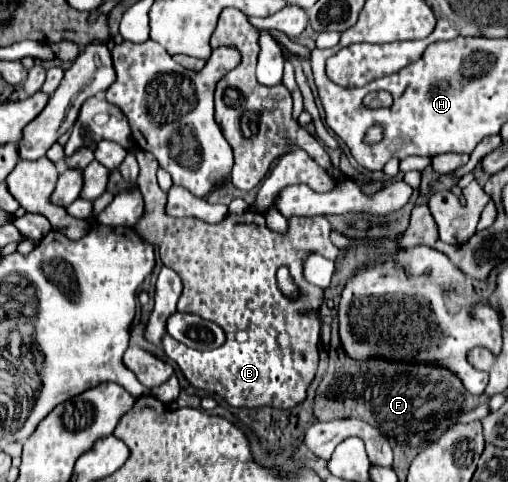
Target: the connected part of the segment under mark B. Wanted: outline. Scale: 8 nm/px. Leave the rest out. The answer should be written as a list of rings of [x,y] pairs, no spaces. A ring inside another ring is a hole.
[[[143,149],[135,151],[137,163],[141,167],[137,185],[145,199],[145,211],[143,219],[135,223],[135,231],[147,239],[147,243],[159,247],[161,261],[165,267],[173,269],[181,281],[183,281],[183,293],[179,297],[177,310],[182,313],[197,313],[203,319],[223,319],[223,329],[227,335],[227,341],[221,349],[215,349],[211,353],[199,353],[193,351],[179,341],[165,337],[163,349],[169,359],[179,361],[179,369],[185,375],[185,379],[201,391],[217,393],[223,397],[229,405],[241,405],[241,407],[275,407],[275,409],[291,409],[297,407],[307,399],[307,389],[313,383],[319,367],[319,321],[307,319],[301,315],[301,311],[313,303],[317,303],[315,295],[323,295],[323,291],[303,279],[303,271],[299,261],[307,253],[319,253],[323,257],[335,259],[339,255],[339,249],[331,243],[329,233],[329,221],[321,215],[317,217],[291,217],[289,219],[289,231],[287,233],[275,233],[267,227],[265,217],[257,211],[245,211],[241,215],[227,215],[221,223],[209,225],[199,219],[175,219],[165,215],[165,203],[167,193],[163,193],[157,185],[157,159]],[[283,261],[289,261],[293,283],[299,289],[297,299],[289,299],[283,295],[283,291],[277,285],[275,271],[283,265]]]

